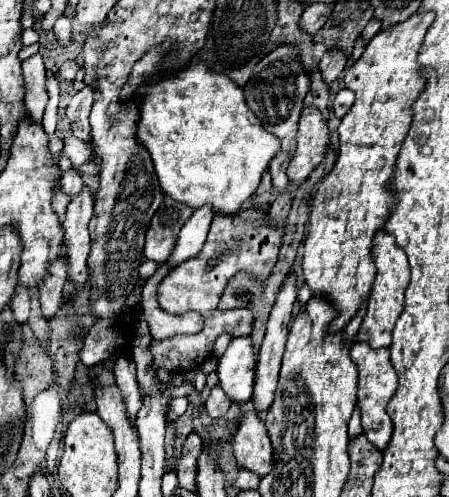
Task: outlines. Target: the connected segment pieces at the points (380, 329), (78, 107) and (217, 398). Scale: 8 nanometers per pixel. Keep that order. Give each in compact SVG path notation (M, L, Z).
M377 232L373 240L375 240L375 248L373 248L375 256L373 258L377 264L377 276L373 282L369 308L367 308L367 314L359 328L357 340L367 342L371 348L377 350L377 348L387 348L391 344L393 326L395 326L399 314L403 312L403 298L405 298L405 290L409 286L409 264L407 264L405 252L397 246L397 242L395 242L395 238L391 238L391 234Z
M87 86L87 88L79 90L67 106L67 116L71 122L73 136L87 142L89 146L91 146L91 126L89 126L91 104L93 104L93 90L91 90L91 86Z
M215 384L211 394L209 394L209 398L207 398L207 402L205 402L207 414L211 418L219 418L219 416L223 416L229 410L229 406L231 406L231 398L227 398L223 388L219 384Z

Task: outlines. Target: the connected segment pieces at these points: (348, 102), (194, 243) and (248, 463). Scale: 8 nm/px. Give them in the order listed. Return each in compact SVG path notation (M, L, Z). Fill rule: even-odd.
M343 88L343 90L335 96L335 100L333 100L333 112L335 112L335 116L337 116L337 118L343 118L343 116L349 112L349 108L353 106L353 100L355 100L355 94L353 94L351 90Z
M203 206L203 208L193 212L189 222L179 232L179 238L175 242L175 250L167 258L167 264L169 264L171 270L175 266L179 266L181 262L185 262L187 258L193 258L195 254L199 254L199 250L205 244L205 238L207 238L213 214L215 212L211 210L211 206Z
M251 410L245 412L239 430L233 438L233 450L237 464L245 470L251 470L259 476L271 472L273 462L273 446L267 436L265 424L259 420L259 416Z

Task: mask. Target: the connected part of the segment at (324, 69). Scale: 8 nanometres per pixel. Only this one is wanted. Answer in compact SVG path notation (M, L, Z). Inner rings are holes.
M329 48L319 62L321 76L327 84L337 80L341 76L341 72L345 70L345 66L347 66L347 54L341 48Z

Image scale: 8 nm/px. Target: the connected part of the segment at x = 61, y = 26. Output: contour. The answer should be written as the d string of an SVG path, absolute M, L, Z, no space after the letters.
M61 16L53 26L53 34L57 36L61 46L71 44L71 20L67 16Z

